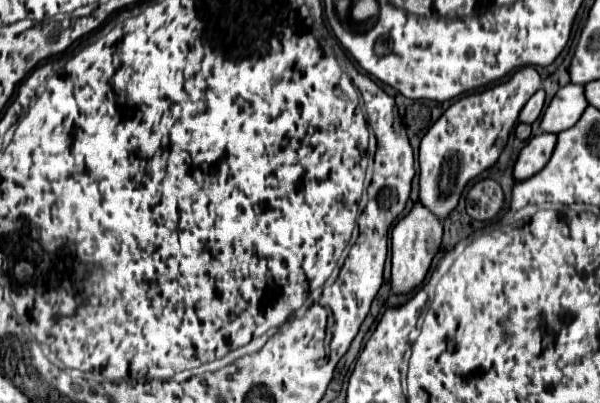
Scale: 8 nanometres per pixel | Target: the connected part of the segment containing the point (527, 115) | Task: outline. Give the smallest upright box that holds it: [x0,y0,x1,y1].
[519,90,545,124]

